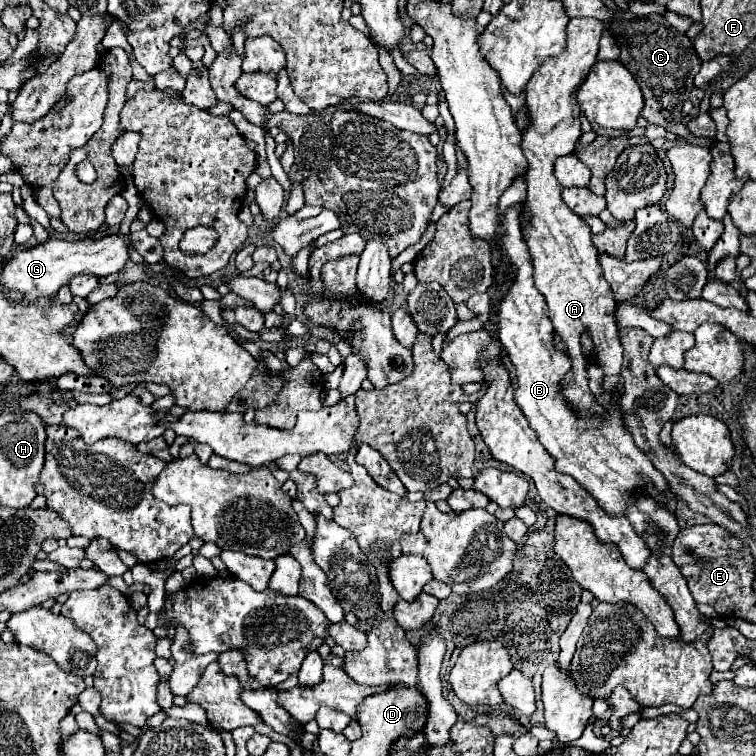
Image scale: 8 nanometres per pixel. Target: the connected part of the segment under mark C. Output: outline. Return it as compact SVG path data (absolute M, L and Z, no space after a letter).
M610 1L604 3L612 11L612 19L604 21L604 29L612 33L612 37L620 45L618 61L632 73L632 77L642 89L644 95L642 115L648 119L648 123L658 123L666 127L666 131L680 135L693 145L711 149L716 140L698 138L688 131L684 123L680 123L682 103L690 97L690 89L694 87L694 77L700 71L700 59L694 51L692 41L686 35L678 33L662 15L652 13L646 17L638 17L630 9L624 11Z

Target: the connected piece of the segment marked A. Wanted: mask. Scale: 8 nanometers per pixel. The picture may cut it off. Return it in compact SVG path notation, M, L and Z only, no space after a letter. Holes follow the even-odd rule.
M570 19L566 29L566 49L544 61L534 77L526 85L526 111L528 127L522 131L522 151L528 159L526 185L528 197L522 211L522 237L530 249L534 263L534 283L544 295L548 305L548 317L554 325L554 333L560 335L566 345L566 355L572 361L570 371L562 379L562 395L580 419L608 419L610 411L598 403L594 393L588 389L588 367L598 365L604 371L602 389L606 393L618 393L620 367L622 367L622 345L618 341L616 325L616 301L610 293L608 281L602 275L598 263L598 251L592 243L592 233L584 219L576 215L560 197L562 185L554 177L554 161L562 155L572 155L578 143L580 131L580 109L576 103L576 91L588 77L590 67L596 63L598 41L602 35L602 21L598 19ZM582 333L592 335L594 355L584 355L580 337Z

